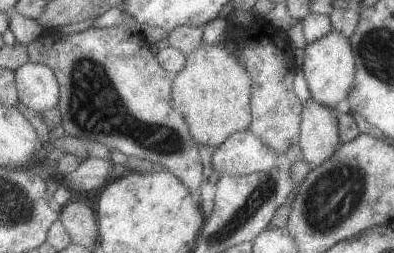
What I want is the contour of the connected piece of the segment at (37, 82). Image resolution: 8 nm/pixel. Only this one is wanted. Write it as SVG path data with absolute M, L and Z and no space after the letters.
M26 63L17 68L17 87L21 102L39 113L59 106L61 84L48 65Z

